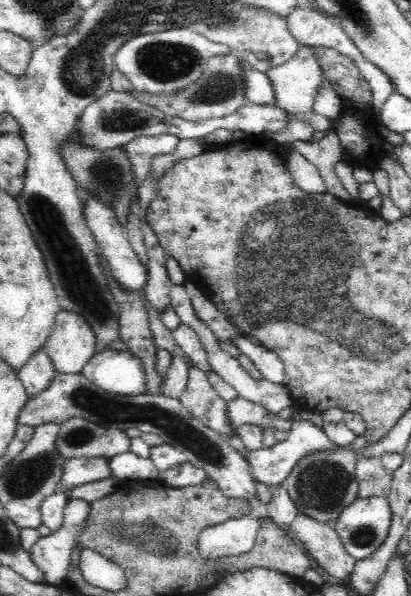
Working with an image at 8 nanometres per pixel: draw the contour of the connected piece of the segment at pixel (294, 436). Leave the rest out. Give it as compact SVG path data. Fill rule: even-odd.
M294 421L292 422L292 430L287 434L287 438L284 441L277 441L273 446L270 446L270 448L263 447L243 455L250 463L255 480L272 488L284 485L289 472L295 467L295 464L298 464L304 457L322 450L330 452L337 448L338 446L334 445L334 443L326 437L323 430L316 428L312 422Z

